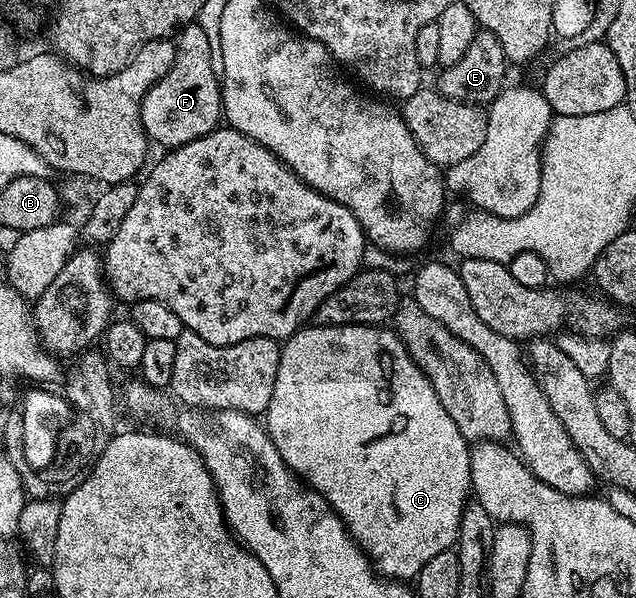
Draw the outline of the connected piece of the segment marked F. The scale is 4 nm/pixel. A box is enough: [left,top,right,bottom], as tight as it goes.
[141,22,223,150]

